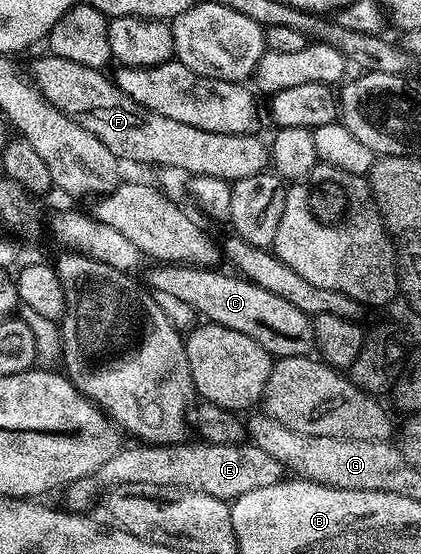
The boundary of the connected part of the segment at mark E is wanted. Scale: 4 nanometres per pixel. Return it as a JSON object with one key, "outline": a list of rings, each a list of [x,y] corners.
{"outline":[[[181,440],[170,446],[157,446],[155,444],[132,444],[129,448],[122,448],[118,456],[107,461],[94,477],[85,478],[82,489],[86,493],[95,495],[96,482],[100,488],[117,486],[118,484],[158,484],[159,486],[176,486],[179,490],[197,490],[206,492],[206,496],[214,496],[218,500],[231,503],[233,498],[246,496],[246,492],[255,492],[257,488],[270,488],[270,484],[285,481],[286,467],[274,456],[262,452],[262,448],[251,444],[210,444],[199,440]]]}

